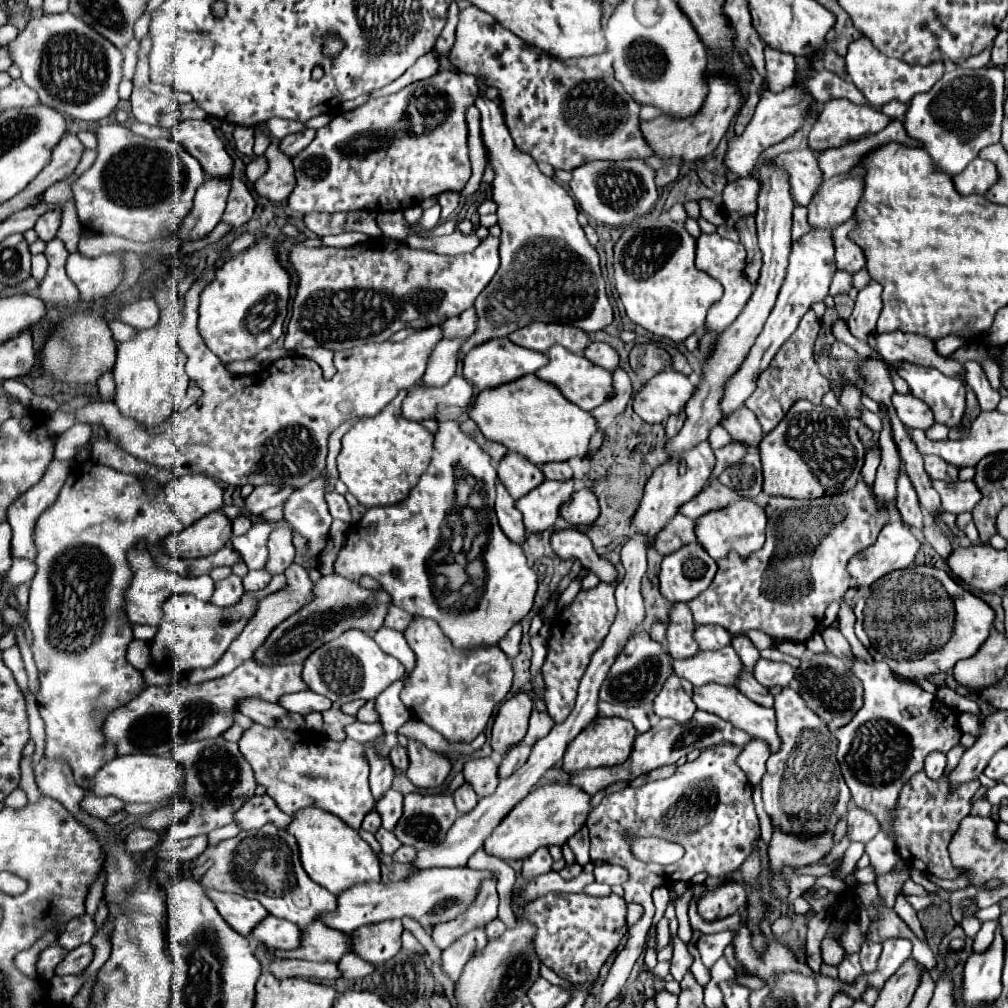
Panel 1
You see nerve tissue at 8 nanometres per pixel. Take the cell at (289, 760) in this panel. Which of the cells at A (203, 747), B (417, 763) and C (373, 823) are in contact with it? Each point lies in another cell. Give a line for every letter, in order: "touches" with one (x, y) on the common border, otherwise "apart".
A: touches (248, 762)
B: apart
C: touches (364, 817)

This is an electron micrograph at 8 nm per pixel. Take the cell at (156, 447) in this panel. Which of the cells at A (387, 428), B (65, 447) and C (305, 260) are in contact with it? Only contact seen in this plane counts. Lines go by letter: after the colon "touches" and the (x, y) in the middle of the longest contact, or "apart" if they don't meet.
A: touches (382, 409)
B: touches (84, 422)
C: touches (361, 344)

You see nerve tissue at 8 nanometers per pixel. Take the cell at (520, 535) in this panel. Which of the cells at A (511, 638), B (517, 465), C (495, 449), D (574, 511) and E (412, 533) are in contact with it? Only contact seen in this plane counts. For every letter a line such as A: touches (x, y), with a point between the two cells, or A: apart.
A: apart
B: touches (506, 491)
C: apart
D: apart
E: touches (498, 521)

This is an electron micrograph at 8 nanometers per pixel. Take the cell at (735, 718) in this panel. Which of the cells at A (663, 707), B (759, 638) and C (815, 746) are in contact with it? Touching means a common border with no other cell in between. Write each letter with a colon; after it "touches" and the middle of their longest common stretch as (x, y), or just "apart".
A: touches (692, 699)
B: apart
C: touches (776, 731)

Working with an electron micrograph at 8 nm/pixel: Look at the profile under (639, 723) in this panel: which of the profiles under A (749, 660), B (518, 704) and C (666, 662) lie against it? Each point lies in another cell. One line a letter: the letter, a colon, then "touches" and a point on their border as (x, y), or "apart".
A: apart
B: apart
C: touches (622, 704)

